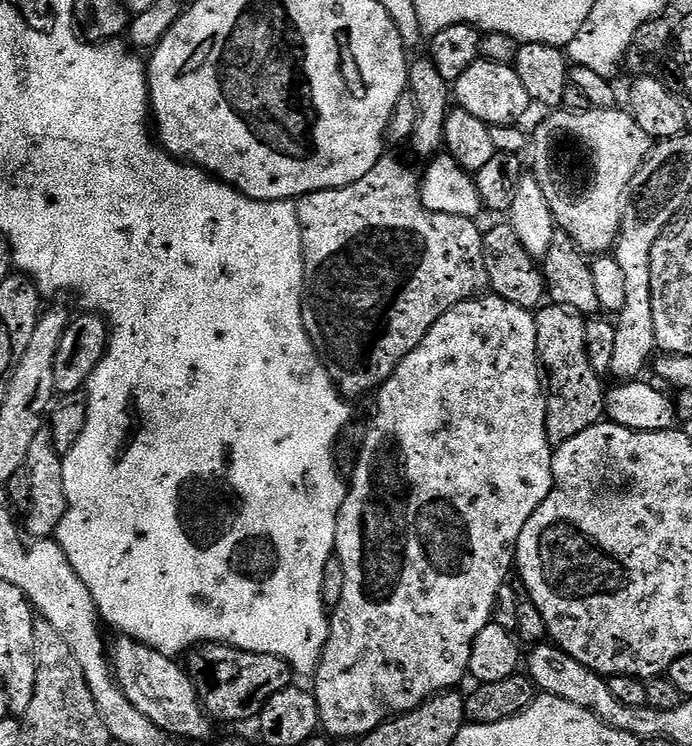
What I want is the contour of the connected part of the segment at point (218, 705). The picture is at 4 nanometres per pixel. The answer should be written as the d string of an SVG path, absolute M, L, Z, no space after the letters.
M198 644L186 653L186 671L194 682L204 711L213 721L252 720L280 690L293 687L294 673L285 660L274 654L247 652L229 644Z

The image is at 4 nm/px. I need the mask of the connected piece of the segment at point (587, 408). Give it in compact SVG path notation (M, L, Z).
M549 303L535 313L536 354L540 358L540 371L546 402L546 434L548 442L558 446L574 438L590 426L601 423L605 415L606 388L602 378L590 366L586 354L585 317L571 308Z

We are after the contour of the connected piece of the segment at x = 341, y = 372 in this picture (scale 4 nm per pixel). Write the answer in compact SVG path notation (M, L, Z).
M385 154L380 157L374 170L370 170L370 174L358 178L358 182L350 182L350 186L341 188L327 188L311 192L295 201L298 226L302 234L302 250L304 251L306 291L302 302L302 322L306 326L306 334L310 338L310 342L316 347L320 361L326 366L332 381L336 383L336 389L345 398L364 396L367 392L375 393L381 384L388 381L390 374L394 374L394 370L404 361L406 354L414 351L422 342L422 338L426 338L430 326L434 326L434 322L438 322L438 318L442 318L442 314L446 314L462 302L477 299L488 288L482 228L476 225L475 219L466 216L451 216L426 210L426 206L422 206L420 197L421 179L421 173L415 172L406 161L399 160L398 157L391 156L391 154Z

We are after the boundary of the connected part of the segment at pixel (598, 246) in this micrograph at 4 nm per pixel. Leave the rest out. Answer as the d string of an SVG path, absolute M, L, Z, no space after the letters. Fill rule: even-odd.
M589 107L582 112L569 112L567 110L556 110L548 116L536 128L536 133L530 136L530 153L532 152L532 168L531 175L536 177L538 186L542 186L542 194L546 194L546 202L550 202L550 210L556 219L556 227L563 235L570 237L581 252L585 254L608 254L613 251L617 236L620 235L620 217L626 199L628 184L634 178L634 174L642 166L642 162L648 157L652 151L653 139L646 134L646 130L642 130L642 126L638 126L638 122L634 122L631 112L621 110L619 107L614 108L593 108Z

